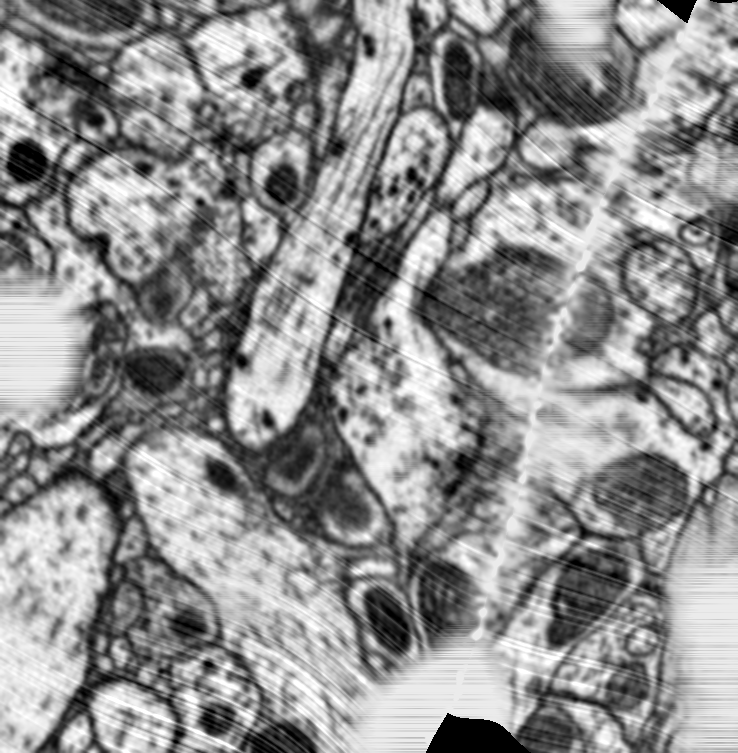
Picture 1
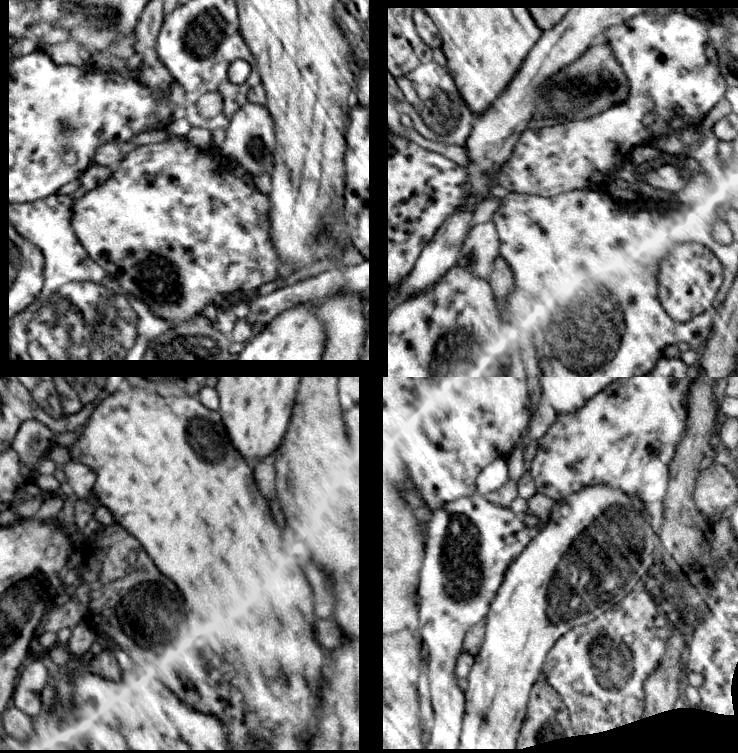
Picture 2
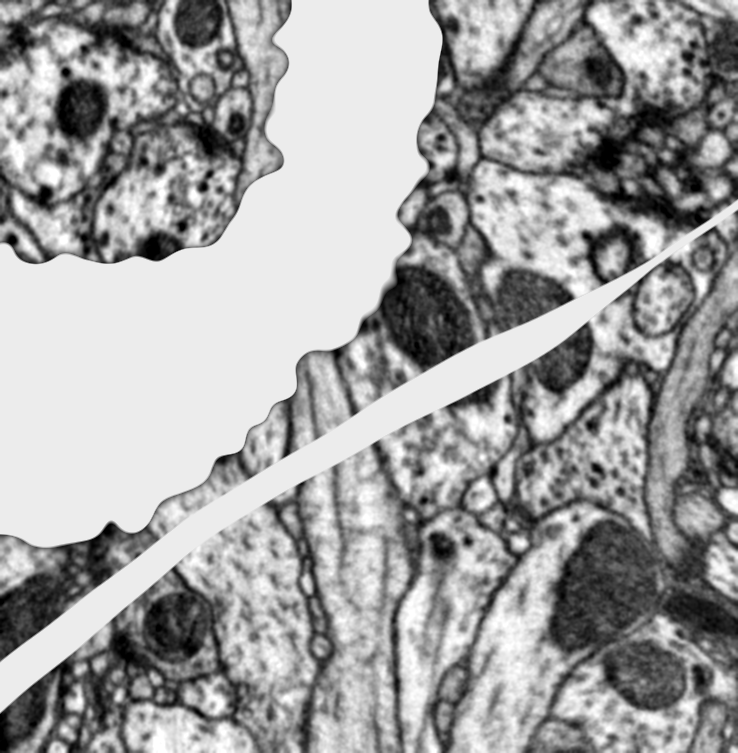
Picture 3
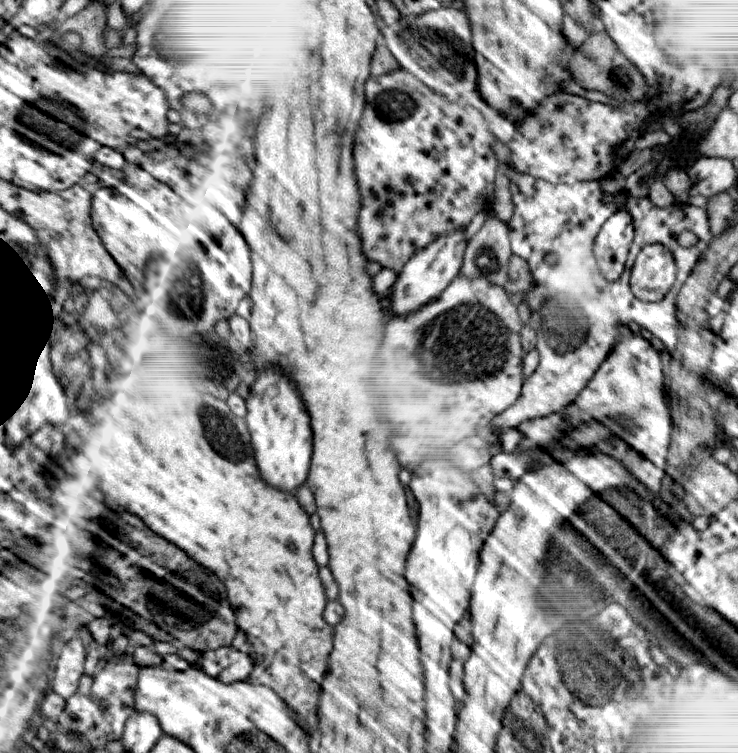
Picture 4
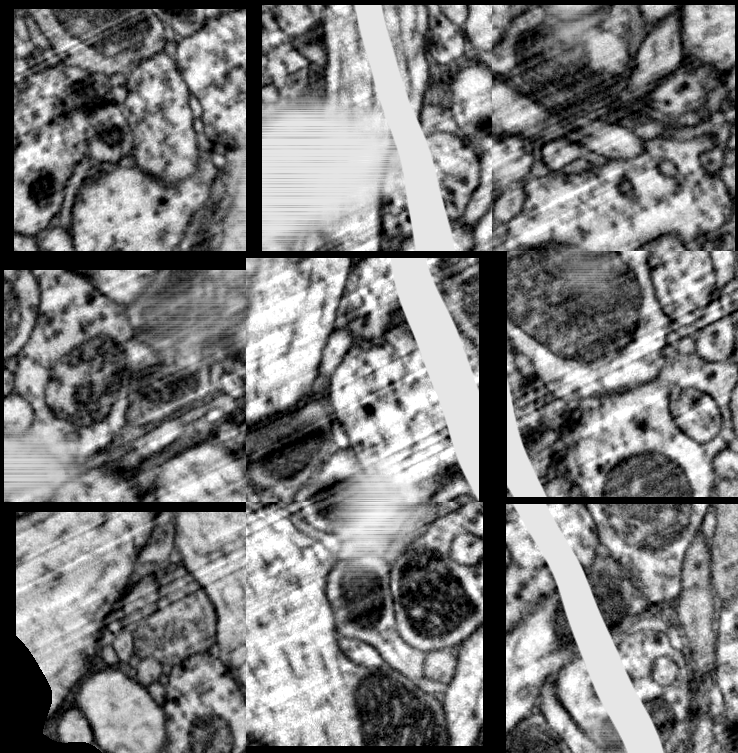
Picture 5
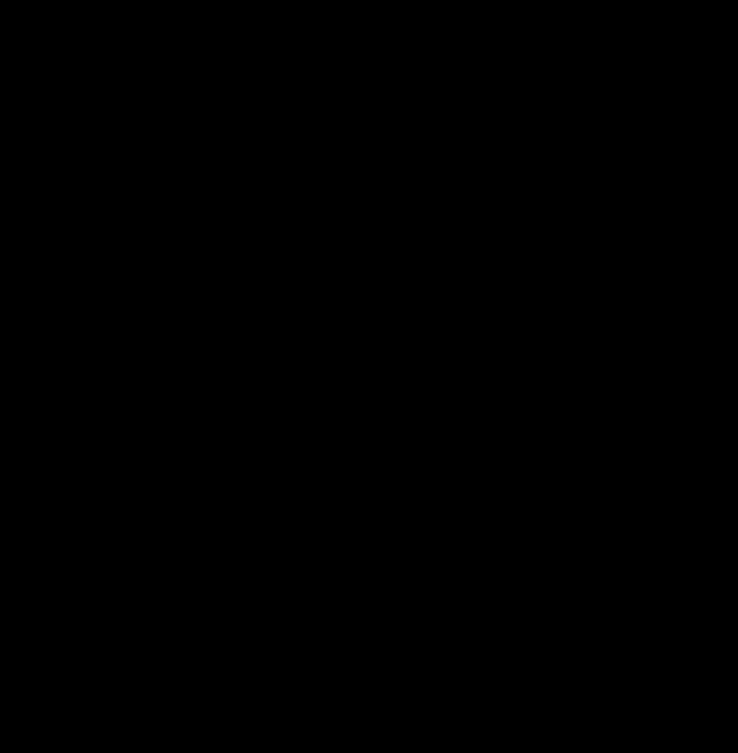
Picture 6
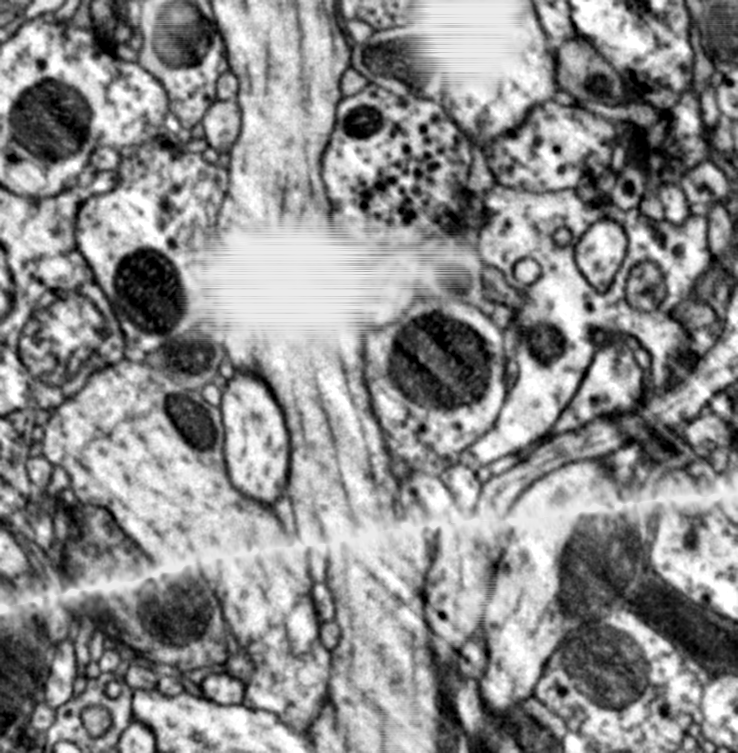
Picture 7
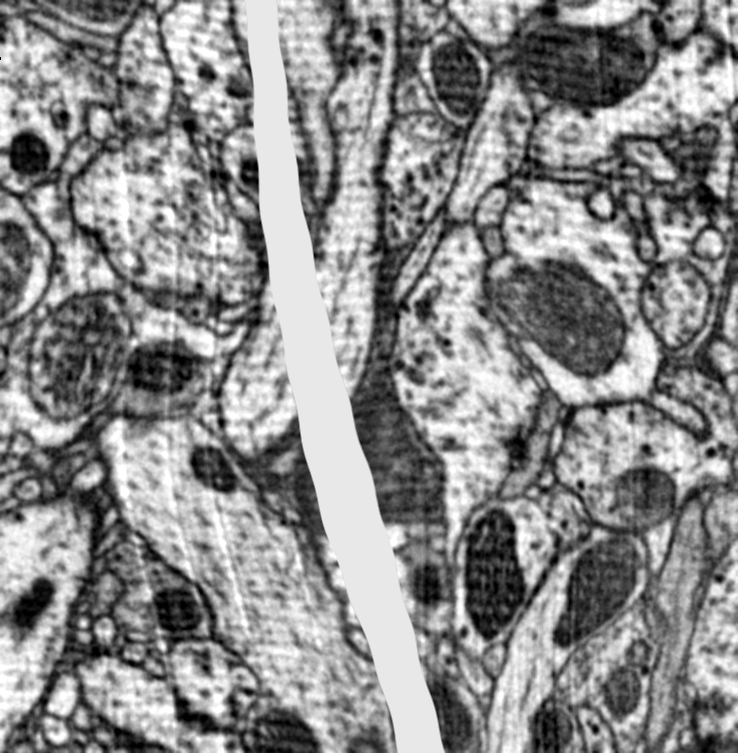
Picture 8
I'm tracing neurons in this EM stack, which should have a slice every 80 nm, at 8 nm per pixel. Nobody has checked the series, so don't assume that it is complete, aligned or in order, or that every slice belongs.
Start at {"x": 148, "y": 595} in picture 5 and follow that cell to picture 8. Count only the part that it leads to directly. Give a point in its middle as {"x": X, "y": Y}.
{"x": 110, "y": 585}

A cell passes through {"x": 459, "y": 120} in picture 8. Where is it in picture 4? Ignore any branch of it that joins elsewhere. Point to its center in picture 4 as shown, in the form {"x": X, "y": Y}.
{"x": 438, "y": 50}

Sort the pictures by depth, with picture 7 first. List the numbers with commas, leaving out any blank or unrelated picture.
7, 4, 3, 2, 8, 1, 5

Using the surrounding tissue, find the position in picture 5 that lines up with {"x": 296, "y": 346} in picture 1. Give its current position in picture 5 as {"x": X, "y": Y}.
{"x": 297, "y": 337}

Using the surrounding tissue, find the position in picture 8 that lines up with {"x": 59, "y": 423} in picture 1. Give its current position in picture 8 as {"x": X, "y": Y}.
{"x": 62, "y": 429}

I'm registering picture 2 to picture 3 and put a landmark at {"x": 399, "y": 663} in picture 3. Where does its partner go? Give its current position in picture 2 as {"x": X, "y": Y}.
{"x": 426, "y": 627}

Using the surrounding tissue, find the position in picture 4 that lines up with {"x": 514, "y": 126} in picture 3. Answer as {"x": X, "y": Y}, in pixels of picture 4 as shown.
{"x": 541, "y": 132}

